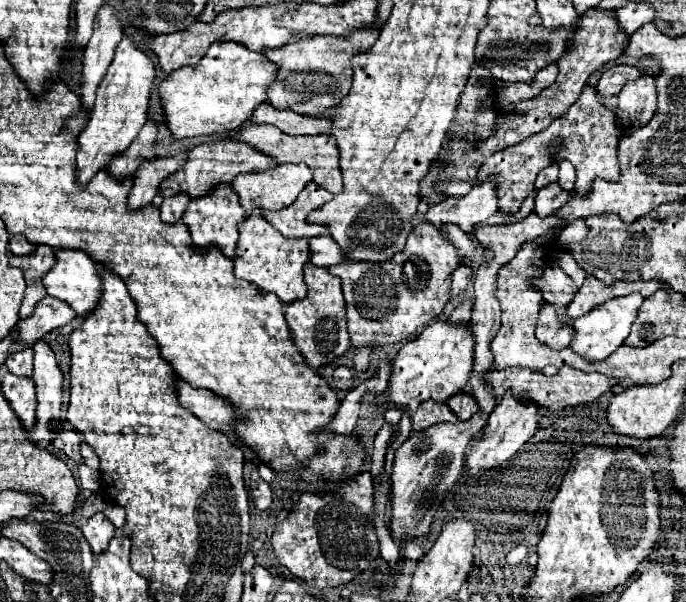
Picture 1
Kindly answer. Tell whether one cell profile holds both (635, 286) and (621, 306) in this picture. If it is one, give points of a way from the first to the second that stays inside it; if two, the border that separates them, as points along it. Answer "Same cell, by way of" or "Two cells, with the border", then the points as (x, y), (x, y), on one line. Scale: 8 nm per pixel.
Two cells, with the border (570, 323), (571, 320), (586, 316), (586, 313), (592, 311), (594, 307), (616, 297), (637, 293), (645, 300)

